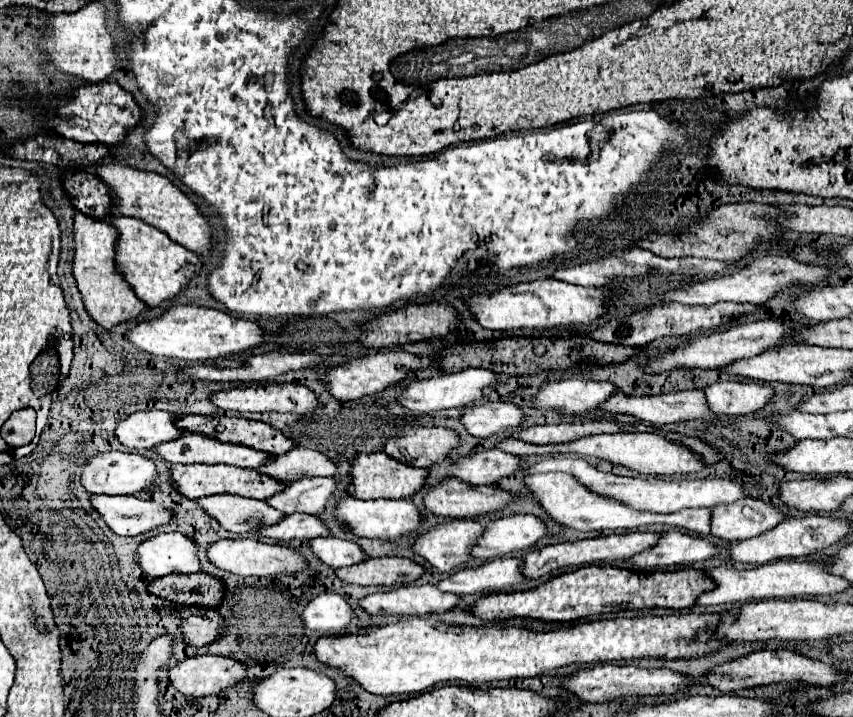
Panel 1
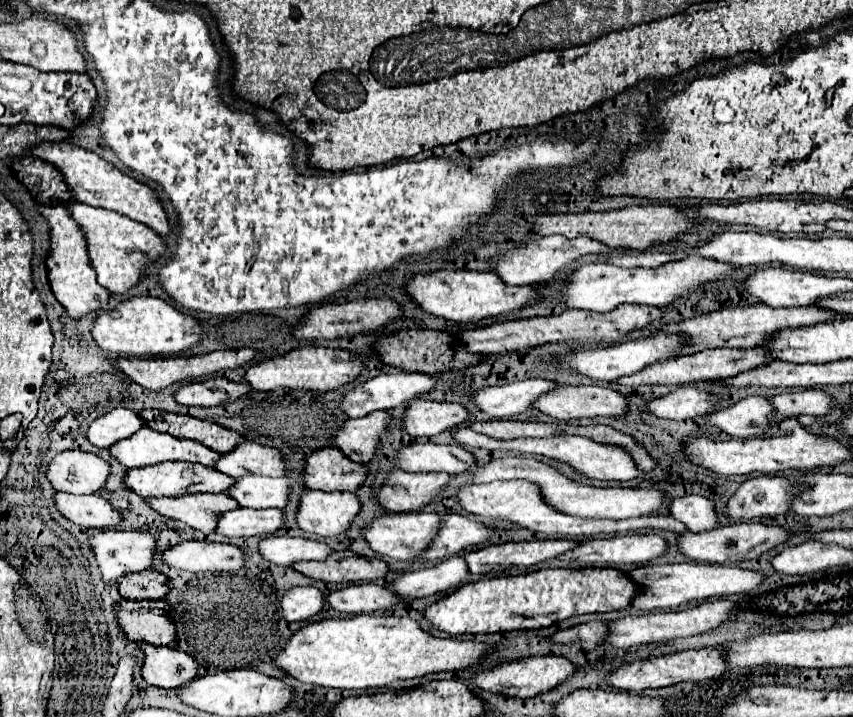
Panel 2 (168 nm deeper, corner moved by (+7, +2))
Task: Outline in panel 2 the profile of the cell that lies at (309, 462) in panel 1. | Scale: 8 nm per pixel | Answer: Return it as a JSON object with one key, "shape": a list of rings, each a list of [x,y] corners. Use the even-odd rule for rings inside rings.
{"shape":[[[239,442],[235,450],[223,454],[219,462],[215,462],[215,468],[221,470],[227,476],[241,478],[241,476],[285,476],[285,464],[283,456],[275,448],[259,446],[255,442]]]}

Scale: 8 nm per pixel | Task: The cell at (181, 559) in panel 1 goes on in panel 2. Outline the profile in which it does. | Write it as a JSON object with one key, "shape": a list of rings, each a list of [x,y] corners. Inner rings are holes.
{"shape":[[[113,528],[95,530],[93,534],[89,534],[89,548],[95,554],[103,582],[111,582],[127,572],[147,570],[157,554],[153,536],[149,532],[129,532],[129,530],[113,530]]]}

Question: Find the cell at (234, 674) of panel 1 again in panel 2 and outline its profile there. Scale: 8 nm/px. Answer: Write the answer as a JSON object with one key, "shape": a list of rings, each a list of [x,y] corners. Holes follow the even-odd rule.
{"shape":[[[147,642],[135,644],[145,654],[141,676],[147,684],[157,688],[175,688],[183,682],[191,682],[197,676],[199,664],[193,660],[193,656],[171,646],[151,646]]]}

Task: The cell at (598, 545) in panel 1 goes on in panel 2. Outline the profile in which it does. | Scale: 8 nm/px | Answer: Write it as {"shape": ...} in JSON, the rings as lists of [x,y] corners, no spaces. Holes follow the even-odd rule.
{"shape":[[[533,540],[533,542],[505,542],[485,546],[463,554],[471,574],[487,574],[507,566],[533,566],[543,560],[555,558],[567,550],[573,550],[573,540]]]}

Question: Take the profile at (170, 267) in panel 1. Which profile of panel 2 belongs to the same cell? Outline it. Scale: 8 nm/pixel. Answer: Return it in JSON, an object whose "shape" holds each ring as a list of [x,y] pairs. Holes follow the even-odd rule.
{"shape":[[[81,202],[67,204],[71,218],[81,226],[81,232],[87,242],[87,254],[91,266],[97,274],[97,282],[111,294],[123,294],[141,280],[141,270],[145,264],[151,264],[159,254],[165,252],[161,238],[149,230],[149,226],[139,224],[117,212],[105,208],[91,208]]]}

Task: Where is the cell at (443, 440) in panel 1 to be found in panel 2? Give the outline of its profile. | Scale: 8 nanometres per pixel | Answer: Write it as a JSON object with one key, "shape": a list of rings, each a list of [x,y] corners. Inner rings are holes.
{"shape":[[[375,412],[363,418],[345,420],[337,434],[331,438],[331,446],[339,448],[353,462],[365,464],[377,454],[387,420],[387,412]]]}

